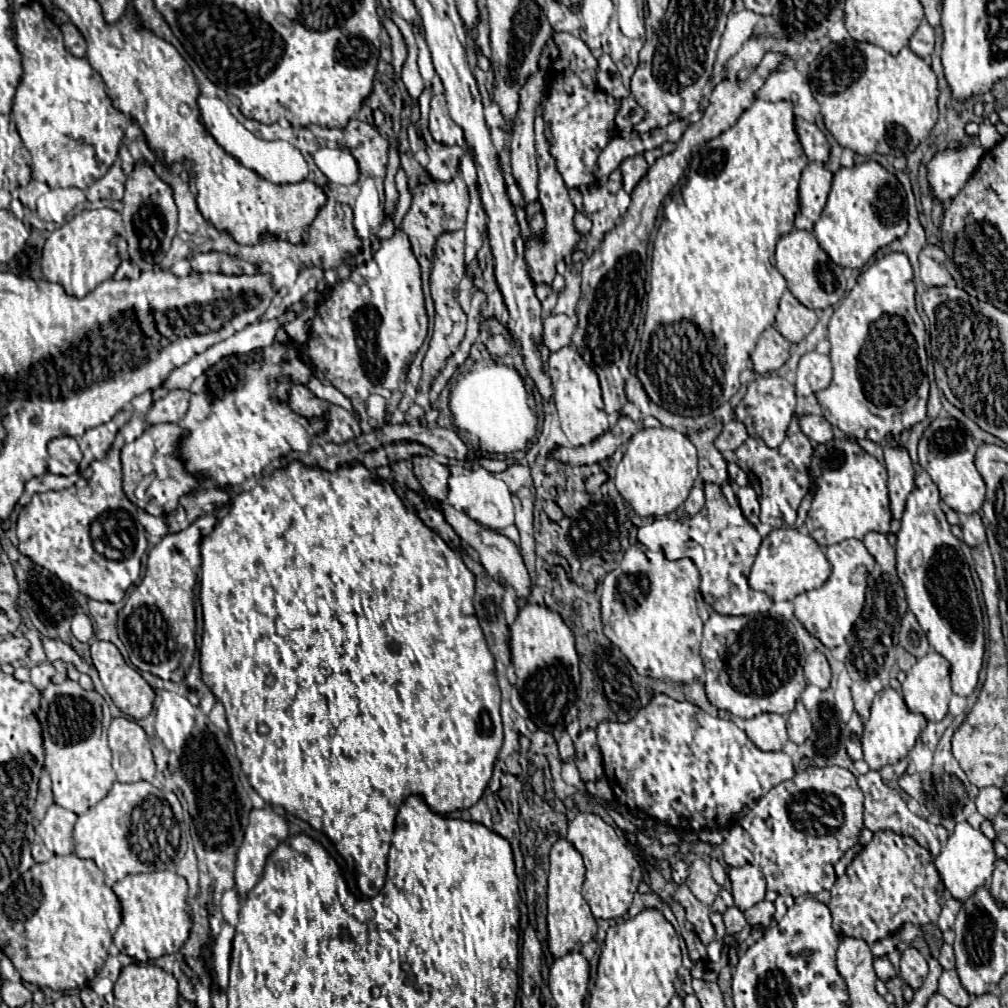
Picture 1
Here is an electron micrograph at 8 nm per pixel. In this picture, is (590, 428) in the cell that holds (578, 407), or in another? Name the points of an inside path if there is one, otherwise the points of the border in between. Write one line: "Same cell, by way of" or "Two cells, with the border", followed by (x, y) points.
Same cell, by way of (582, 418)

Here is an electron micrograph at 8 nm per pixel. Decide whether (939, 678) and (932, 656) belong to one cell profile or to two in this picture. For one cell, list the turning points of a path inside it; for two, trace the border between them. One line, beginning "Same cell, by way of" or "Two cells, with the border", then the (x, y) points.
Same cell, by way of (930, 668)

